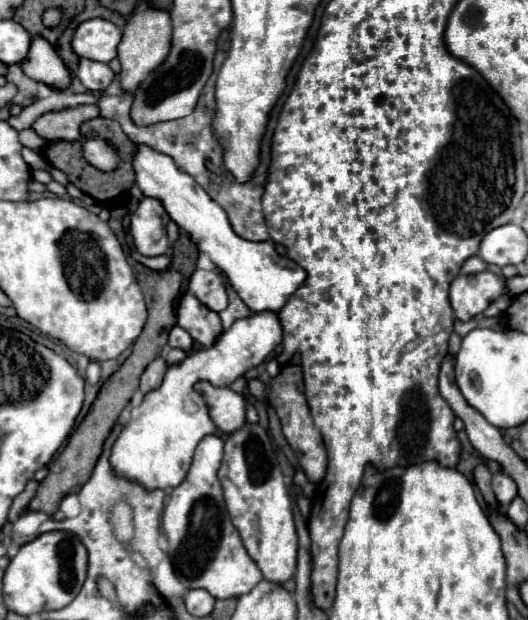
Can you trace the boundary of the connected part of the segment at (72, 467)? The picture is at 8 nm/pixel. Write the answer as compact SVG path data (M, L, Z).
M179 235L177 243L173 245L173 253L171 253L171 265L169 269L165 271L153 271L153 269L147 269L143 267L141 263L131 263L135 265L135 273L137 273L137 279L139 279L139 285L141 285L141 291L145 295L145 301L147 301L147 309L149 309L149 319L145 323L145 329L143 333L135 339L135 345L133 345L133 351L131 355L127 357L127 361L121 365L119 371L115 371L101 387L97 399L93 401L87 417L83 419L83 423L73 431L73 435L69 437L65 449L51 461L49 465L49 473L47 477L39 483L39 489L37 489L37 495L31 499L29 503L29 509L33 511L45 511L47 515L53 515L61 503L61 499L69 493L77 493L89 479L101 451L103 451L103 443L107 439L107 435L111 433L119 413L123 411L123 407L129 403L133 391L139 387L139 377L141 373L145 371L145 367L155 359L159 357L161 349L167 345L167 331L175 327L177 323L177 315L175 315L175 309L177 309L177 301L181 297L181 287L183 287L183 277L187 281L187 277L195 271L195 263L197 263L197 247L195 243L189 239L189 235Z

